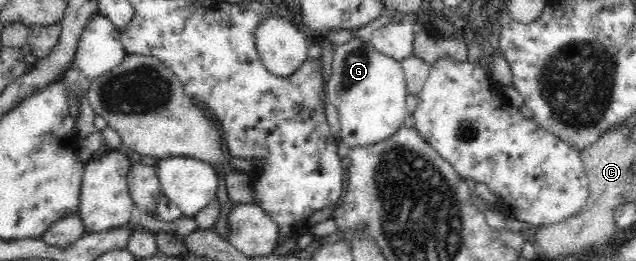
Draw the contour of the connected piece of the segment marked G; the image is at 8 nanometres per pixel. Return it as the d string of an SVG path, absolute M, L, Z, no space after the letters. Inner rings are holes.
M352 40L337 46L330 79L326 82L326 101L335 105L339 120L339 139L351 146L371 146L391 138L404 126L407 89L400 62L381 54L371 42Z

